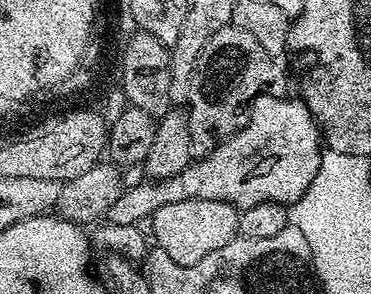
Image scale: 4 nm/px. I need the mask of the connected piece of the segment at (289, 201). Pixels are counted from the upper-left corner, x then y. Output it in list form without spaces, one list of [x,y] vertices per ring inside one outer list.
[[[263,93],[250,104],[248,118],[250,125],[250,147],[254,147],[254,167],[242,183],[242,195],[238,199],[250,199],[254,206],[261,203],[293,205],[312,185],[316,169],[320,169],[320,157],[324,150],[318,122],[312,117],[301,98],[281,99],[278,93]]]

